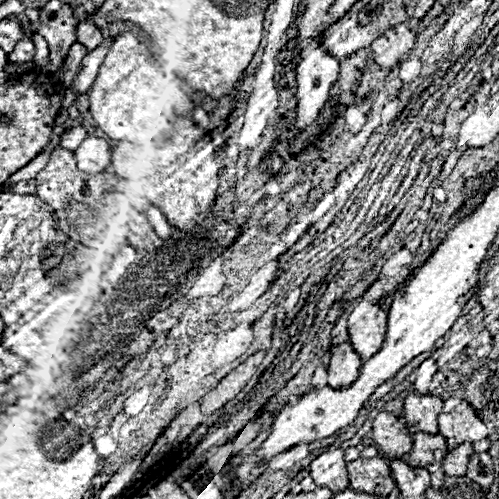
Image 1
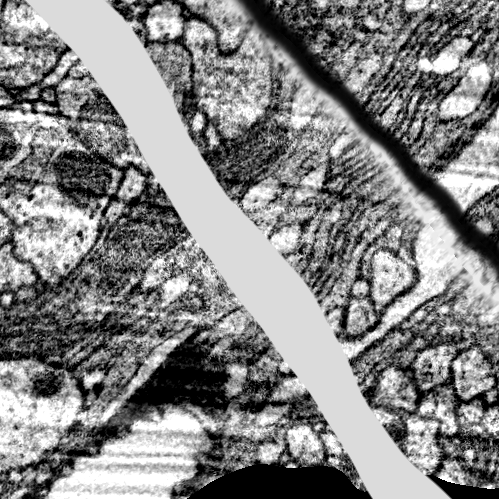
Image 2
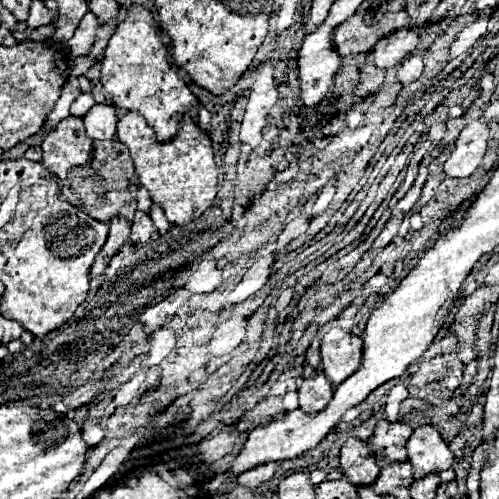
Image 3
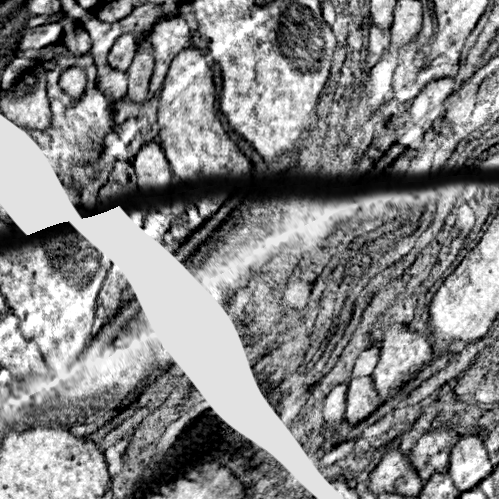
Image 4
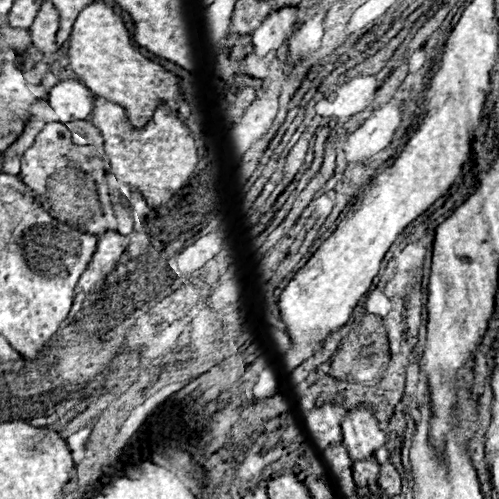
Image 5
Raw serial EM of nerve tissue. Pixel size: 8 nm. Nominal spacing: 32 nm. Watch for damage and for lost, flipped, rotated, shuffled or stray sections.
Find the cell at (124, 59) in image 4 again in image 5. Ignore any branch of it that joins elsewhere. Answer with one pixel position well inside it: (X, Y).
(25, 9)

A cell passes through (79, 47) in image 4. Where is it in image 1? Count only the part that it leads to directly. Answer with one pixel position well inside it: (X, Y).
(6, 34)

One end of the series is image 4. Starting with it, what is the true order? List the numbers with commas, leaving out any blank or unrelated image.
4, 5, 2, 3, 1

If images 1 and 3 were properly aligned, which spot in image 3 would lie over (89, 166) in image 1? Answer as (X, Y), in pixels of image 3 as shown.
(96, 135)

